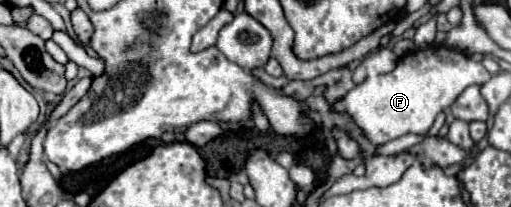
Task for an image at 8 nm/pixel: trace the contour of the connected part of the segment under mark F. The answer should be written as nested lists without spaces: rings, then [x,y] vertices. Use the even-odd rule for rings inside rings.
[[[443,45],[427,47],[405,55],[393,71],[367,77],[365,83],[355,85],[335,103],[335,109],[353,115],[353,121],[373,143],[387,143],[407,133],[425,135],[435,117],[451,107],[469,85],[483,85],[489,77],[489,71],[481,63],[471,61],[461,51]]]

